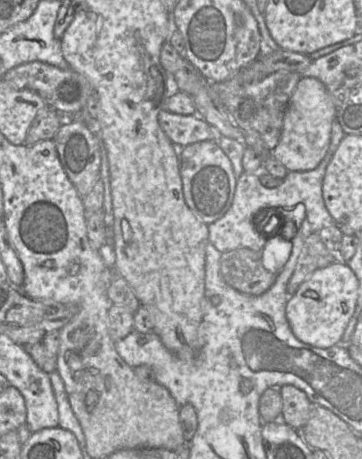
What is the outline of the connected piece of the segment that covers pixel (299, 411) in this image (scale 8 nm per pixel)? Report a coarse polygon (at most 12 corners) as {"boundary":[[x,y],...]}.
{"boundary":[[292,385],[280,387],[284,423],[301,431],[313,404]]}

